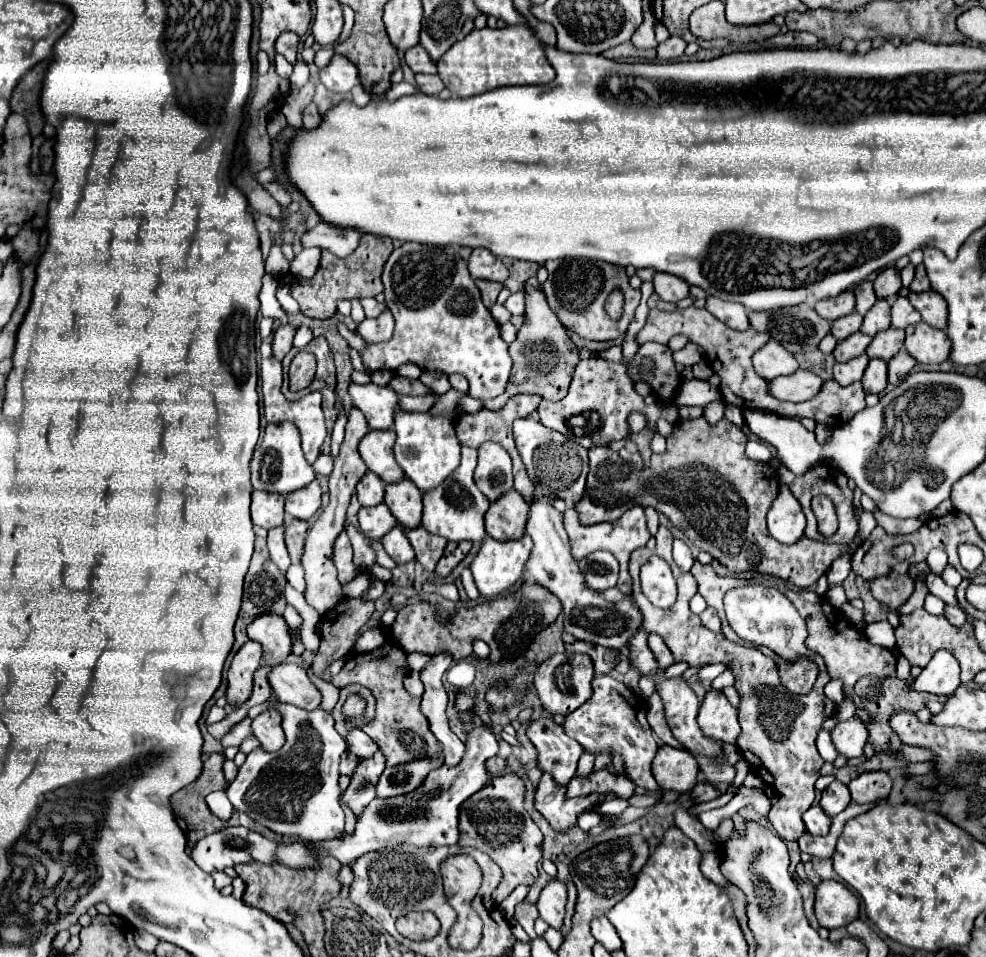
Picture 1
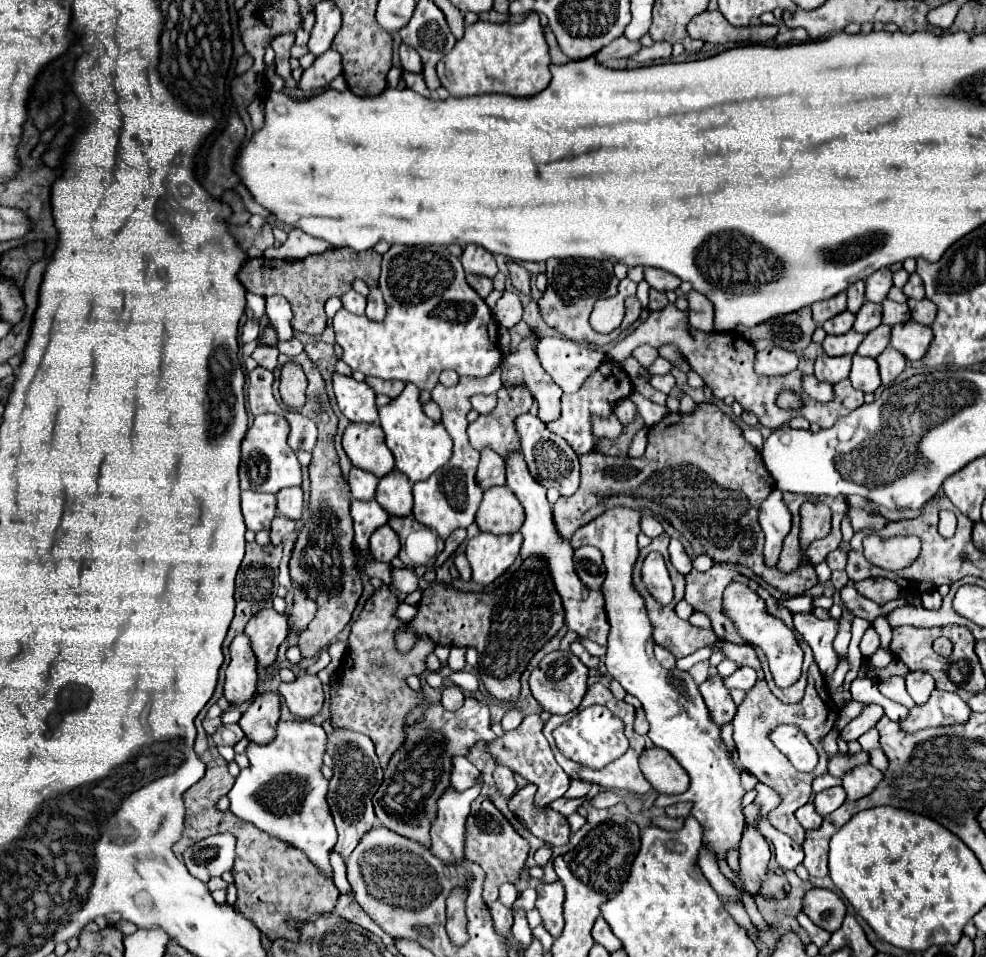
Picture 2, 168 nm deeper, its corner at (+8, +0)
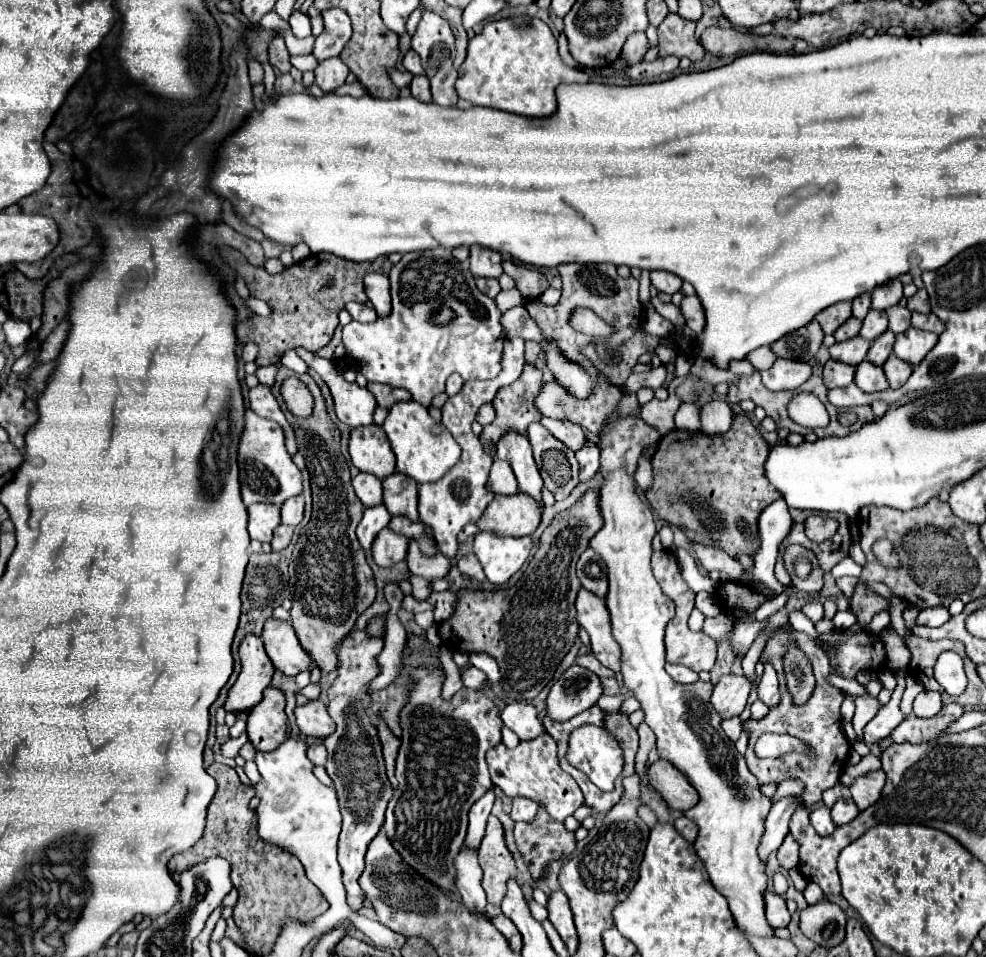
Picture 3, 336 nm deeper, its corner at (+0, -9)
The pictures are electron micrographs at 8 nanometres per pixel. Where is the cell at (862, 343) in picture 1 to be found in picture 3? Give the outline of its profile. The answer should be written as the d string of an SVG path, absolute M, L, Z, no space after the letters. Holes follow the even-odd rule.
M852 337L848 341L834 343L830 347L830 355L832 355L832 359L836 359L840 363L858 365L858 363L862 363L866 359L868 349L870 349L870 341L866 341L862 337Z

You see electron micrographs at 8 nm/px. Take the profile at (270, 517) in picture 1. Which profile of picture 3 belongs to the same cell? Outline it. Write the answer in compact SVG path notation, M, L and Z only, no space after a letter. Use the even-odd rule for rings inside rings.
M254 503L248 507L248 533L252 539L266 543L272 539L274 529L280 525L280 507Z

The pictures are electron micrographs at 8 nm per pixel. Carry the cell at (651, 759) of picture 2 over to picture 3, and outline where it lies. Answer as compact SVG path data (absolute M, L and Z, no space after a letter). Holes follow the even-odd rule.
M658 759L654 765L648 767L648 779L670 809L688 811L696 805L696 789L672 763Z

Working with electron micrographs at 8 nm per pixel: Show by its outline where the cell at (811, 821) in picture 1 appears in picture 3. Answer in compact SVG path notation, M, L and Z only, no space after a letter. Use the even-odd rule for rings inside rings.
M824 805L810 813L810 823L818 831L818 835L830 835L836 829L836 825L830 819L830 809Z

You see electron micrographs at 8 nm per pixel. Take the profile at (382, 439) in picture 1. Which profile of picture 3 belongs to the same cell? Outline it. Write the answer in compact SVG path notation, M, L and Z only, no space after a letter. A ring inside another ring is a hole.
M378 425L356 427L350 431L348 451L352 463L364 473L394 473L396 455L384 435L384 429Z

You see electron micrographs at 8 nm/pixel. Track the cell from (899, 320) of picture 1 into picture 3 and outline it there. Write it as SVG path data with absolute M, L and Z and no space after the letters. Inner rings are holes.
M894 305L890 309L886 309L888 317L890 317L890 331L892 333L902 333L910 327L910 311L906 307L900 307L900 305Z

